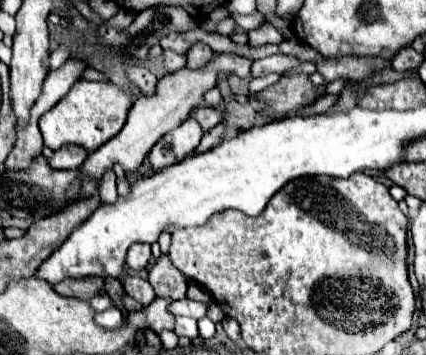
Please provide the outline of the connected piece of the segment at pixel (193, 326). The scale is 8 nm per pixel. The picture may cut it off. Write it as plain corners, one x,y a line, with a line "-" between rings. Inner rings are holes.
177,316
175,318
175,334
177,336
185,336
185,338
197,338
199,336
199,332
197,332
197,320

